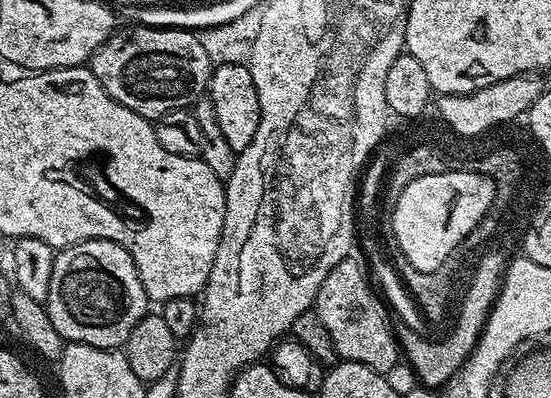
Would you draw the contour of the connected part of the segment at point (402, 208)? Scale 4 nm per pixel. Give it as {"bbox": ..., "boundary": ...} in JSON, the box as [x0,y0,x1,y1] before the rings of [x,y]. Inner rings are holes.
{"bbox":[390,168,495,273],"boundary":[[[464,168],[455,172],[422,175],[422,179],[414,179],[414,183],[406,186],[396,205],[390,209],[390,224],[396,236],[396,245],[400,248],[399,256],[423,273],[443,270],[440,268],[449,264],[461,238],[468,234],[468,229],[477,226],[476,217],[480,217],[479,213],[484,213],[487,204],[494,201],[495,191],[491,186],[486,187],[483,179],[468,178],[468,169]]]}

